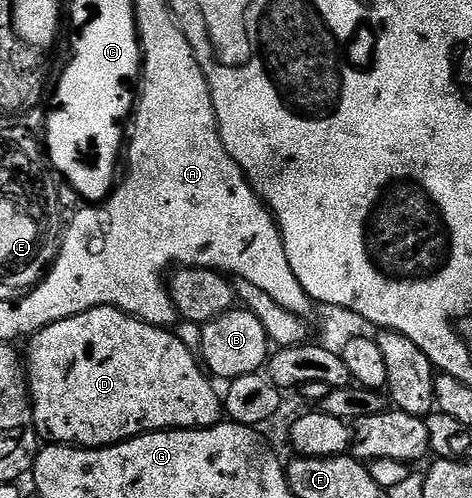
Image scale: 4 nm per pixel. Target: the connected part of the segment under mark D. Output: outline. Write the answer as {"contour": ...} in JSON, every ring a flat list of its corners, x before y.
{"contour":[[98,306,46,326,31,337,30,343,28,356,26,352,26,375,36,435,41,441,106,448,145,432,212,428,221,423,222,396,219,391,216,393,217,385,202,367,197,353,187,349,175,331,168,328,155,328,114,306]]}

